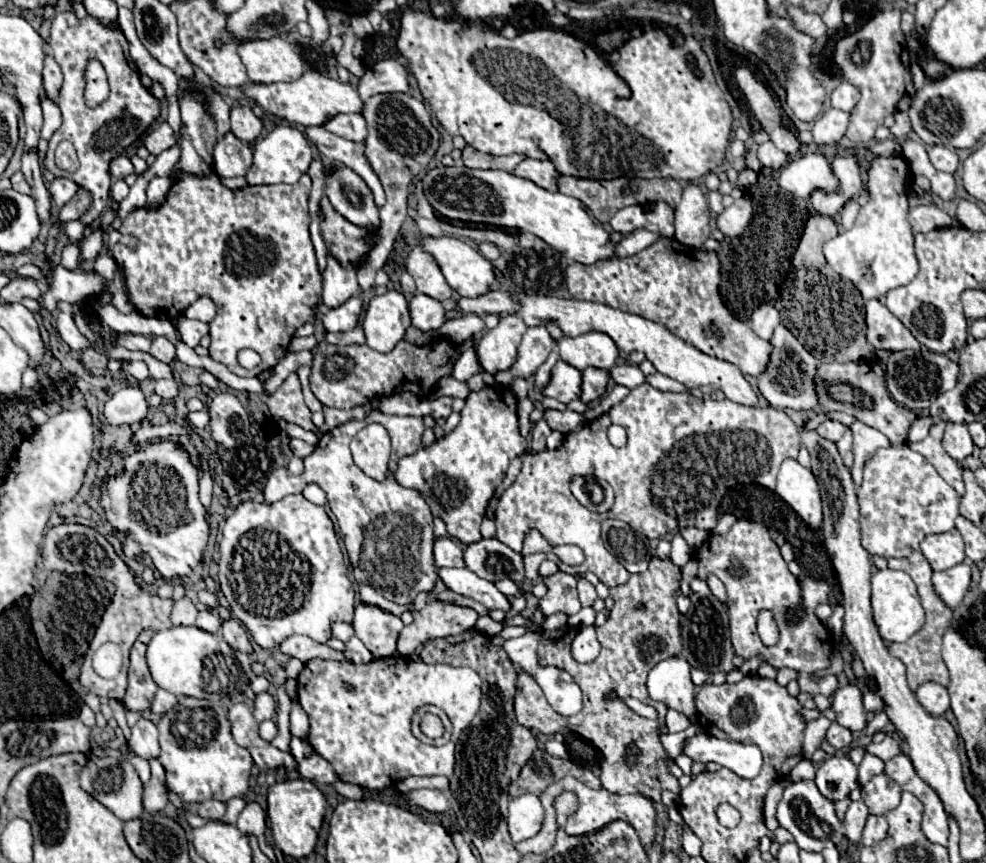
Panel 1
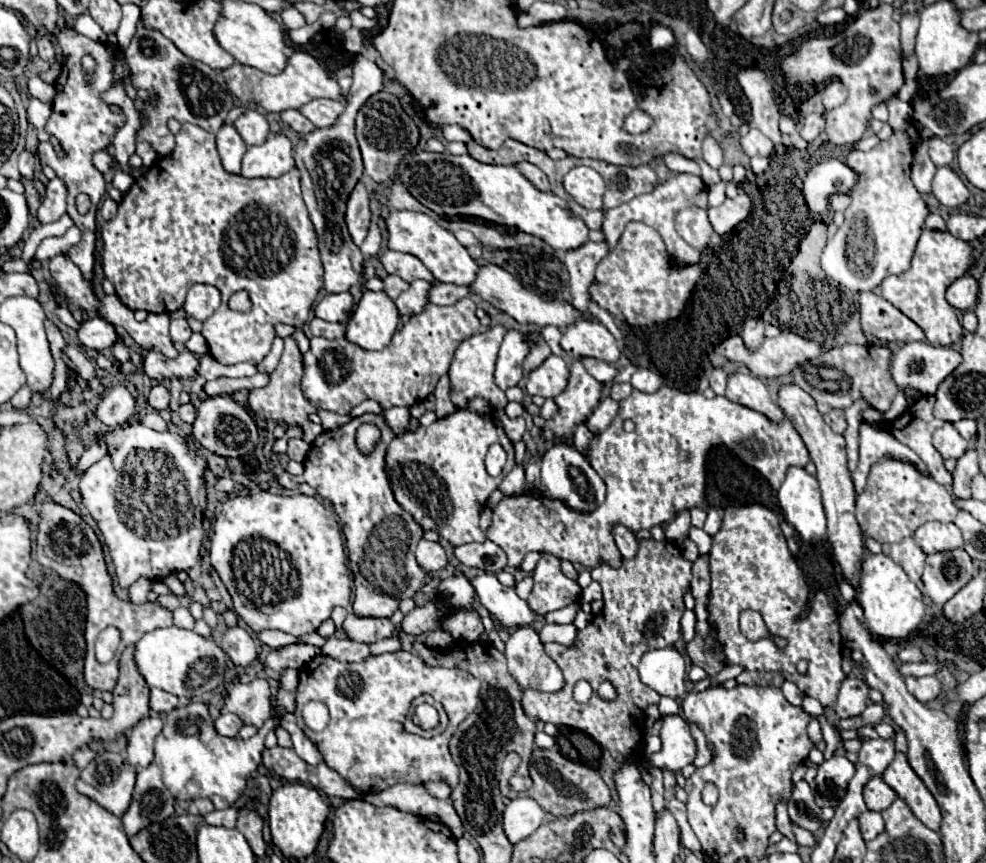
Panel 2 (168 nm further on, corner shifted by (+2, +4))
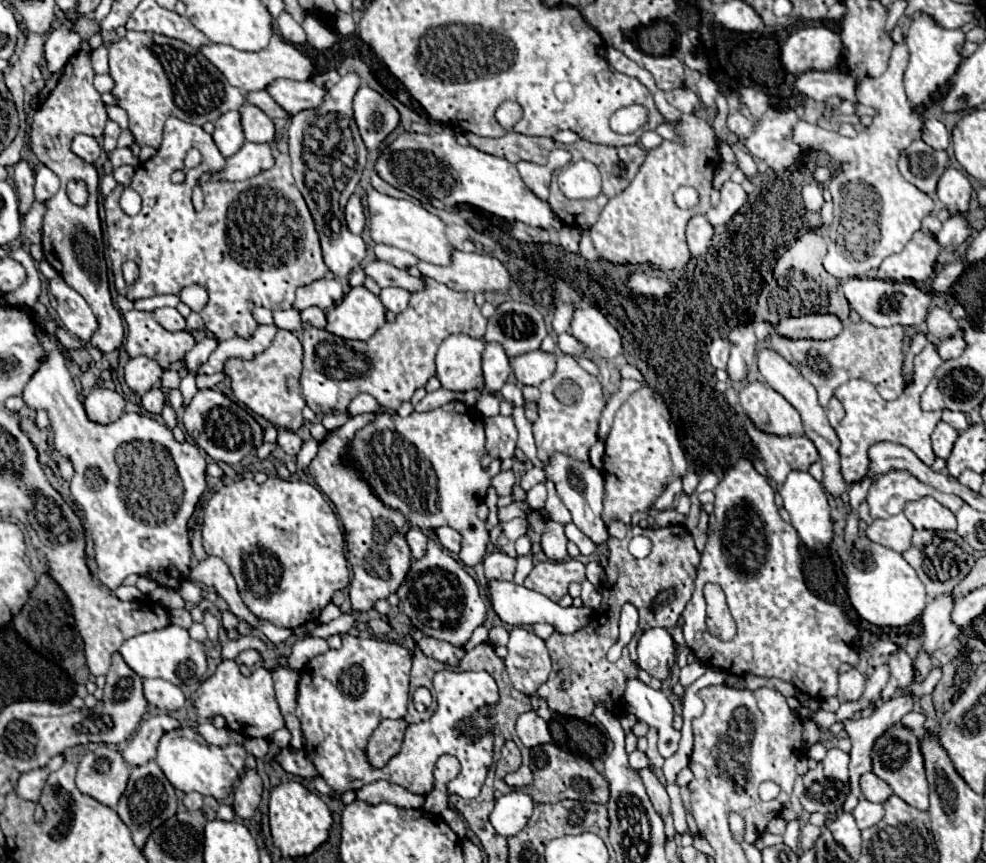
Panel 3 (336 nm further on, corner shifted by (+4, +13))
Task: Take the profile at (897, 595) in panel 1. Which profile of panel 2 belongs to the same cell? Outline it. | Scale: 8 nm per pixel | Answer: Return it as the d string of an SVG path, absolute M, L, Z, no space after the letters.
M870 554L862 562L858 592L858 602L864 610L864 622L868 630L882 638L908 638L926 614L924 596L918 586L906 576L902 566L884 554Z

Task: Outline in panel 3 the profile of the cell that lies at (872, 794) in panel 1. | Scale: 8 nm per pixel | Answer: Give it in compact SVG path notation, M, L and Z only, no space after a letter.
M864 773L860 777L860 789L862 795L872 803L884 803L892 795L890 785L884 783L880 777L876 777L874 773Z

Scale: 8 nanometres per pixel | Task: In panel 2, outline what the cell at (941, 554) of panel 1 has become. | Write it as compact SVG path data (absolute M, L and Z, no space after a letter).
M926 522L914 532L914 540L926 552L942 552L954 550L962 546L962 534L956 524L942 524L942 522Z

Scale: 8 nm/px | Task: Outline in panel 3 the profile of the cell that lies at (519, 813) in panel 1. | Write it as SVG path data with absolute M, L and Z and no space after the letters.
M510 791L496 799L496 807L490 815L490 823L504 837L516 835L528 823L534 807L536 803L530 795L522 791Z

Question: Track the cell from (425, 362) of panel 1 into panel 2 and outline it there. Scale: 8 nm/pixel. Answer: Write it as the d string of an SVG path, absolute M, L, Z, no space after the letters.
M462 298L460 302L452 306L436 306L428 304L420 314L412 314L410 320L404 324L400 332L392 336L392 342L378 350L378 352L368 352L346 338L340 340L326 340L326 338L310 338L310 350L304 354L304 378L302 378L302 392L308 398L310 404L322 410L330 410L336 414L350 414L354 406L358 406L364 400L376 400L384 410L392 406L406 406L410 408L416 402L426 400L436 384L438 378L448 372L450 360L460 346L462 340L466 340L472 334L488 330L488 326L482 326L476 318L476 304L472 298Z

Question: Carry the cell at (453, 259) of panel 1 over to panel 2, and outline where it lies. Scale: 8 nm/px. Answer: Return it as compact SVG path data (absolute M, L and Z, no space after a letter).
M390 210L384 218L388 230L388 248L416 256L438 282L470 286L478 272L478 262L470 258L466 248L454 238L452 232L438 226L430 216L410 210Z

